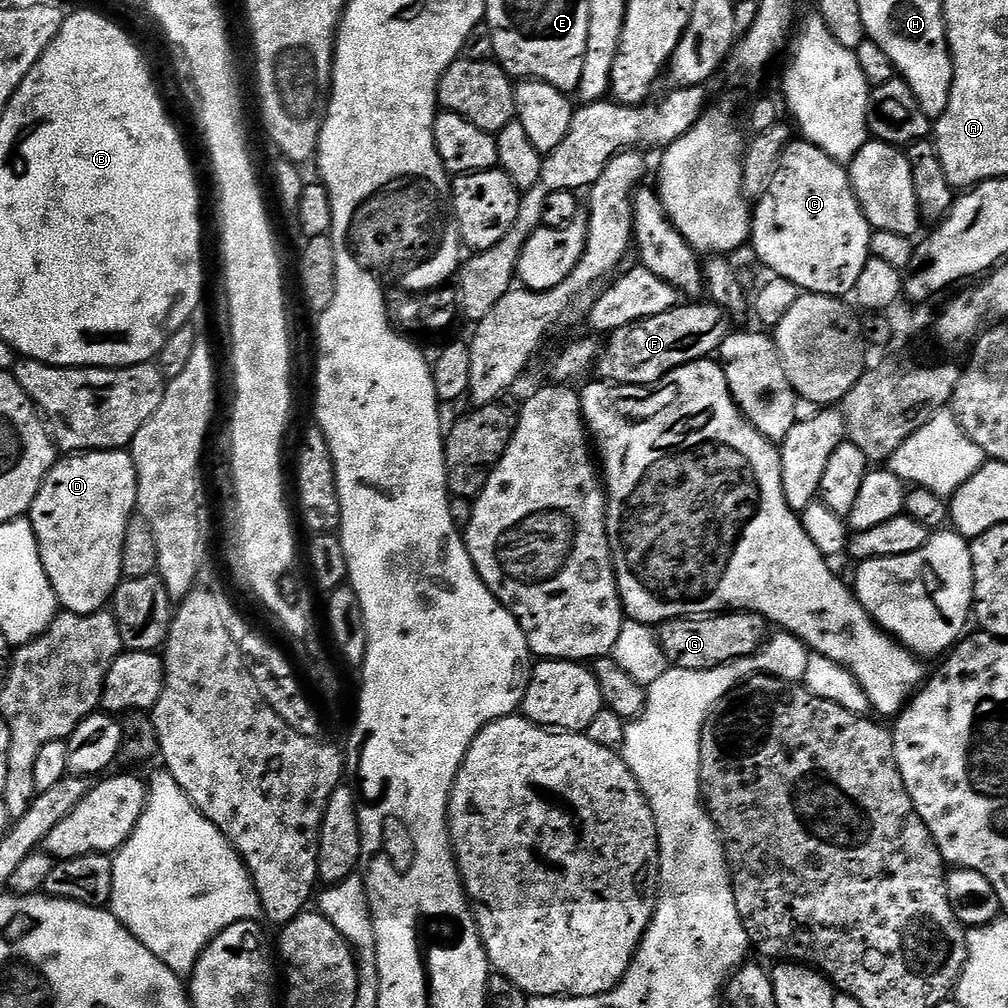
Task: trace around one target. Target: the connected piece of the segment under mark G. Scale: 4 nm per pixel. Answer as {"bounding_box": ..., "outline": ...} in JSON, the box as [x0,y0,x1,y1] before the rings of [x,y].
{"bounding_box":[659,610,769,670],"outline":[[[729,610],[710,616],[679,616],[659,625],[660,645],[669,665],[682,670],[710,670],[743,656],[752,656],[769,639],[769,621],[757,612]]]}

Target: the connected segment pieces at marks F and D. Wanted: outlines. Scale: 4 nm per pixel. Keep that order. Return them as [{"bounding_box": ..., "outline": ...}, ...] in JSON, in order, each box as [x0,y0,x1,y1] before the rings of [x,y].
[{"bounding_box":[594,302,730,386],"outline":[[[684,302],[675,308],[666,310],[666,314],[654,314],[654,318],[646,318],[634,322],[630,326],[622,326],[614,330],[599,349],[594,365],[594,372],[601,381],[610,384],[643,384],[651,386],[657,384],[666,373],[674,368],[681,368],[687,364],[703,361],[711,354],[719,353],[720,343],[730,335],[730,317],[719,304],[705,302]]]},{"bounding_box":[30,450,137,614],"outline":[[[128,450],[81,452],[63,458],[61,464],[53,463],[44,477],[44,485],[32,503],[30,519],[57,605],[65,612],[90,614],[101,611],[111,601],[122,579],[122,542],[126,538],[128,519],[137,511],[136,467]]]}]

